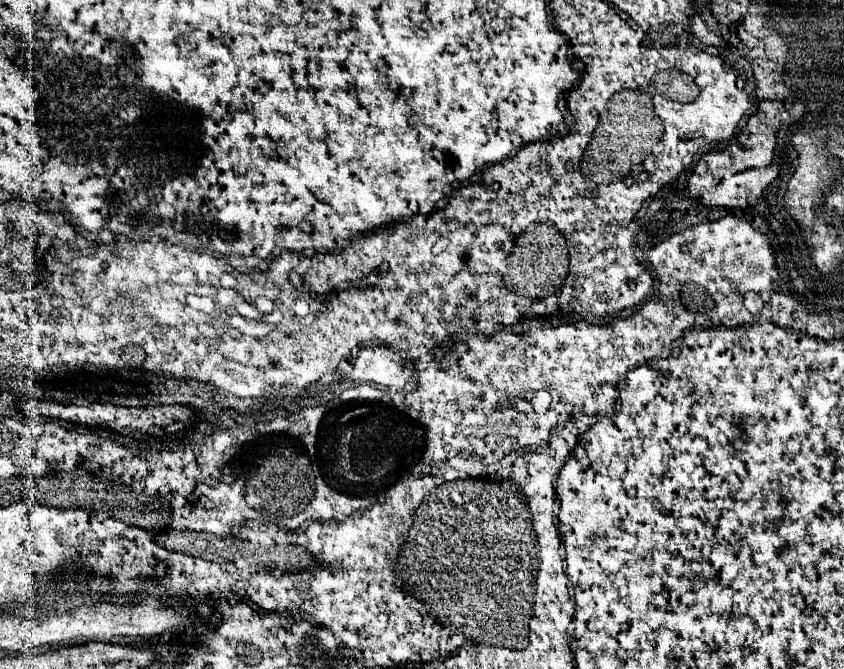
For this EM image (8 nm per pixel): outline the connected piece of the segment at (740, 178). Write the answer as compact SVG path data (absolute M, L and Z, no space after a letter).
M772 162L764 168L750 168L722 180L714 190L706 192L700 202L706 206L724 206L744 210L750 206L752 198L760 198L766 186L778 176L778 164Z

